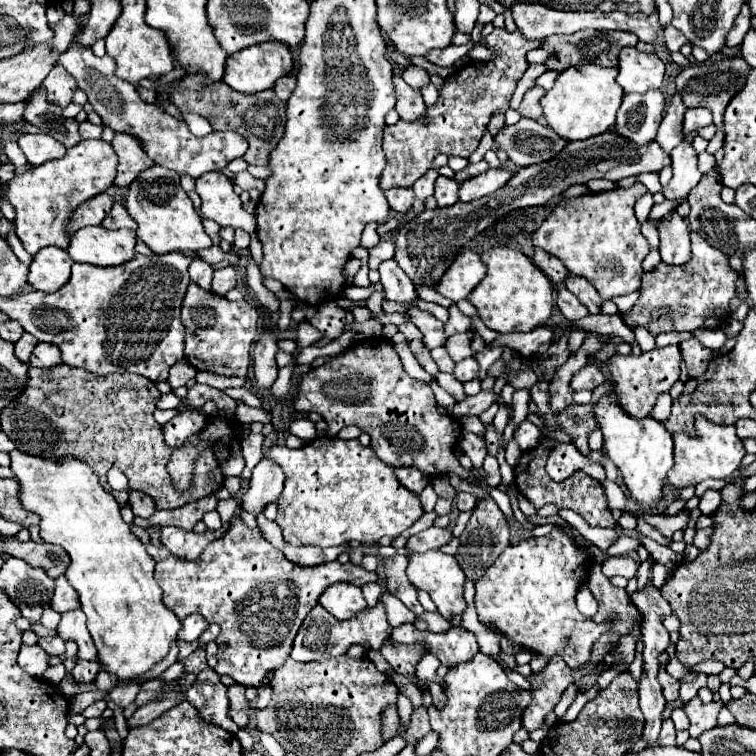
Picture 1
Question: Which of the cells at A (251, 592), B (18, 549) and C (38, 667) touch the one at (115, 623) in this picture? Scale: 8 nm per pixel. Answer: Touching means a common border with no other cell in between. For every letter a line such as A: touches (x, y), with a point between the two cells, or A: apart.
A: touches (160, 586)
B: touches (63, 550)
C: apart

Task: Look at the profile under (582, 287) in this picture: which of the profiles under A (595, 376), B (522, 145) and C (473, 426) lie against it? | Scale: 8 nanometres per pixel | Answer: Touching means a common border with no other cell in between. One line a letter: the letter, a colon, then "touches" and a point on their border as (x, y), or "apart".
A: apart
B: apart
C: apart

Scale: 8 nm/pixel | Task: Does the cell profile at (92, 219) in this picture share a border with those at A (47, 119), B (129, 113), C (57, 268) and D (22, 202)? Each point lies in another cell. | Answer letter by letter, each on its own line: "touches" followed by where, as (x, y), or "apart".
A: apart
B: apart
C: apart
D: touches (78, 206)

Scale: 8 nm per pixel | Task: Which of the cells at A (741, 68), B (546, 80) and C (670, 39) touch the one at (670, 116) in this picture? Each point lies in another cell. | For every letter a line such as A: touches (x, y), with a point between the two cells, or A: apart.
A: touches (681, 99)
B: apart
C: apart

